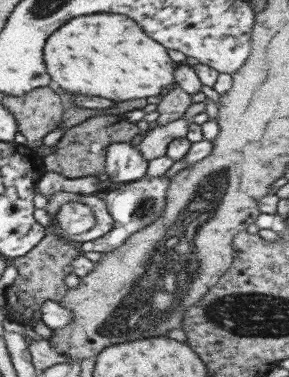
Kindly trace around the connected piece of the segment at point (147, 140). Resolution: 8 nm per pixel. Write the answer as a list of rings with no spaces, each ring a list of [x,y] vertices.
[[[181,118],[164,126],[157,125],[156,128],[145,133],[137,141],[136,146],[149,161],[163,157],[173,139],[188,137],[188,131],[193,123],[192,119]]]

